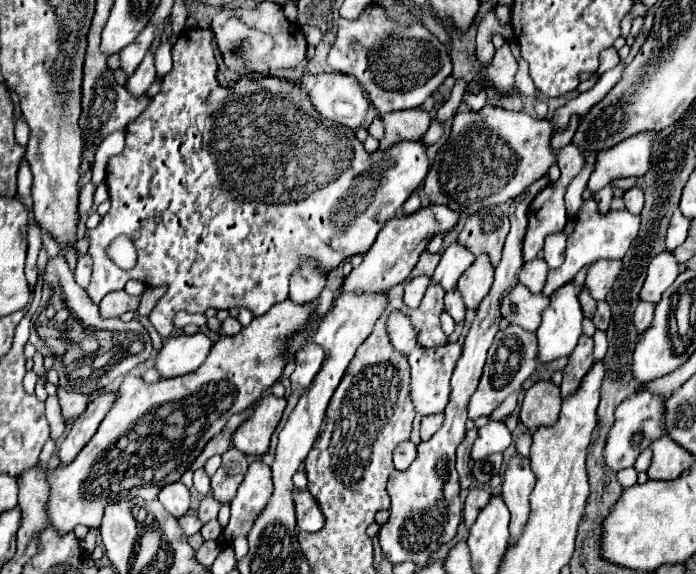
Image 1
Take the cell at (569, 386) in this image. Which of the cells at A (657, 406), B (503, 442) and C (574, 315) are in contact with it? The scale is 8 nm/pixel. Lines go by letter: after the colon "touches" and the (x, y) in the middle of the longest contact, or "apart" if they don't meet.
A: apart
B: apart
C: touches (576, 345)

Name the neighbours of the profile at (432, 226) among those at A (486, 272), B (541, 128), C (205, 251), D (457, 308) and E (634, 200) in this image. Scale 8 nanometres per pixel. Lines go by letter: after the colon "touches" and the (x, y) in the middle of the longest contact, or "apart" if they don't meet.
A: apart
B: touches (445, 206)
C: touches (379, 232)
D: apart
E: apart

